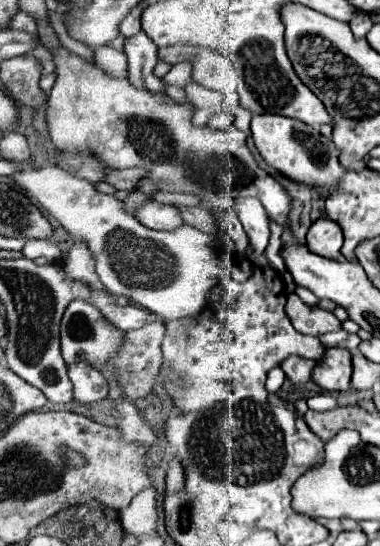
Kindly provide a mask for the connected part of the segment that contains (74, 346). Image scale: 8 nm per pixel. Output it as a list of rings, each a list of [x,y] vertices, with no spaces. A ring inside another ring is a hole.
[[[73,300],[71,306],[67,306],[63,320],[61,320],[61,356],[67,362],[67,366],[83,360],[91,368],[97,368],[109,384],[109,394],[107,394],[109,400],[123,398],[123,392],[119,388],[119,382],[115,376],[115,368],[109,364],[109,360],[115,356],[115,352],[119,350],[119,346],[123,342],[125,342],[125,332],[115,328],[109,320],[103,318],[103,314],[97,308],[93,308],[85,300]]]

